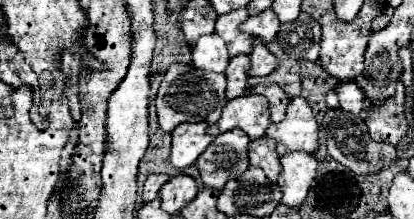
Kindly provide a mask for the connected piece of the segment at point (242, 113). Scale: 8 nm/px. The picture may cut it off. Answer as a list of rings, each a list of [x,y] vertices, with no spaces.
[[[249,93],[245,97],[231,99],[225,105],[219,121],[209,125],[209,133],[213,137],[217,137],[225,131],[241,129],[251,139],[257,139],[257,137],[265,135],[269,123],[271,123],[271,119],[269,119],[269,101],[261,95]]]

